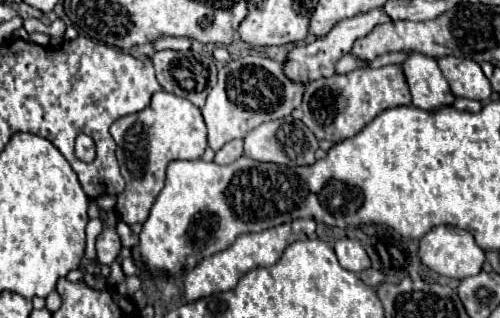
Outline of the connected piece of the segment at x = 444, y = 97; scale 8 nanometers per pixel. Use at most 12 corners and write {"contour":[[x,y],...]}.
{"contour":[[410,51],[402,71],[414,107],[434,111],[454,95],[436,59]]}

